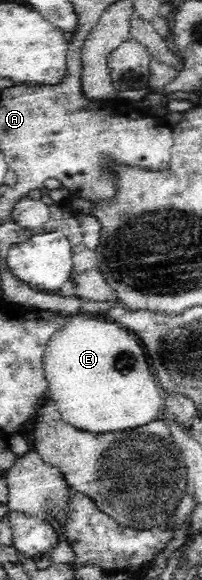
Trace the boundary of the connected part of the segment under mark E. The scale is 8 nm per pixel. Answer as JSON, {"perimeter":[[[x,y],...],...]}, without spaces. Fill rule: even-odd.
{"perimeter":[[[78,312],[63,319],[64,325],[54,330],[43,353],[46,395],[55,401],[62,419],[77,428],[102,433],[140,427],[161,418],[164,408],[162,387],[152,371],[149,354],[140,337],[101,313],[86,315]]]}

